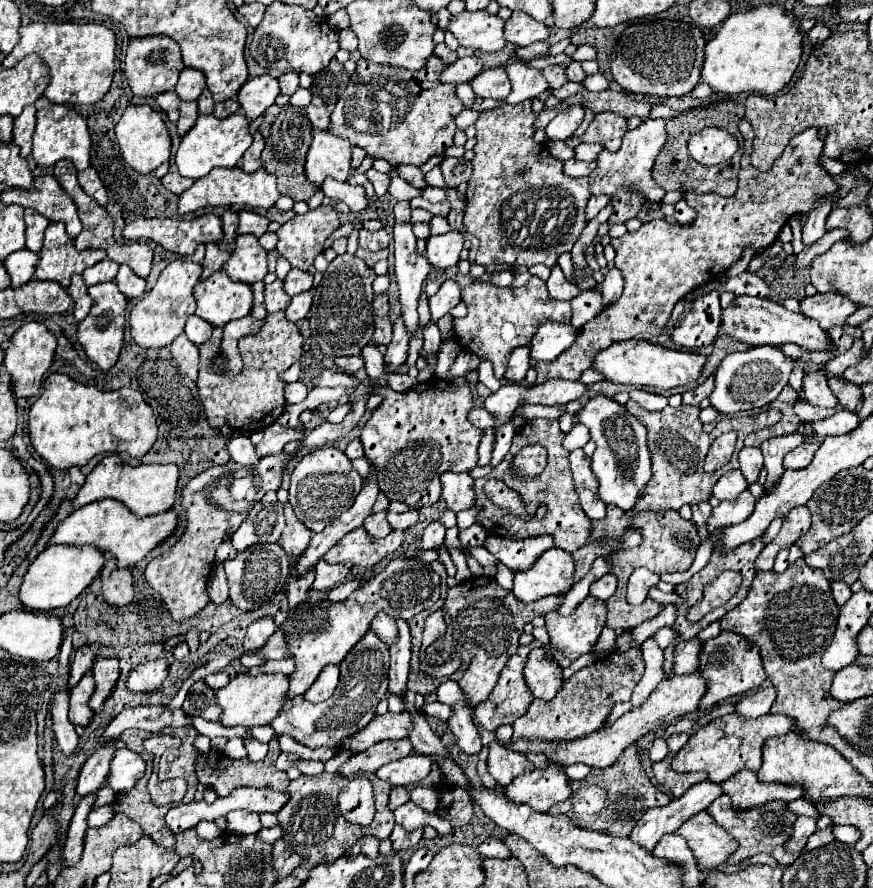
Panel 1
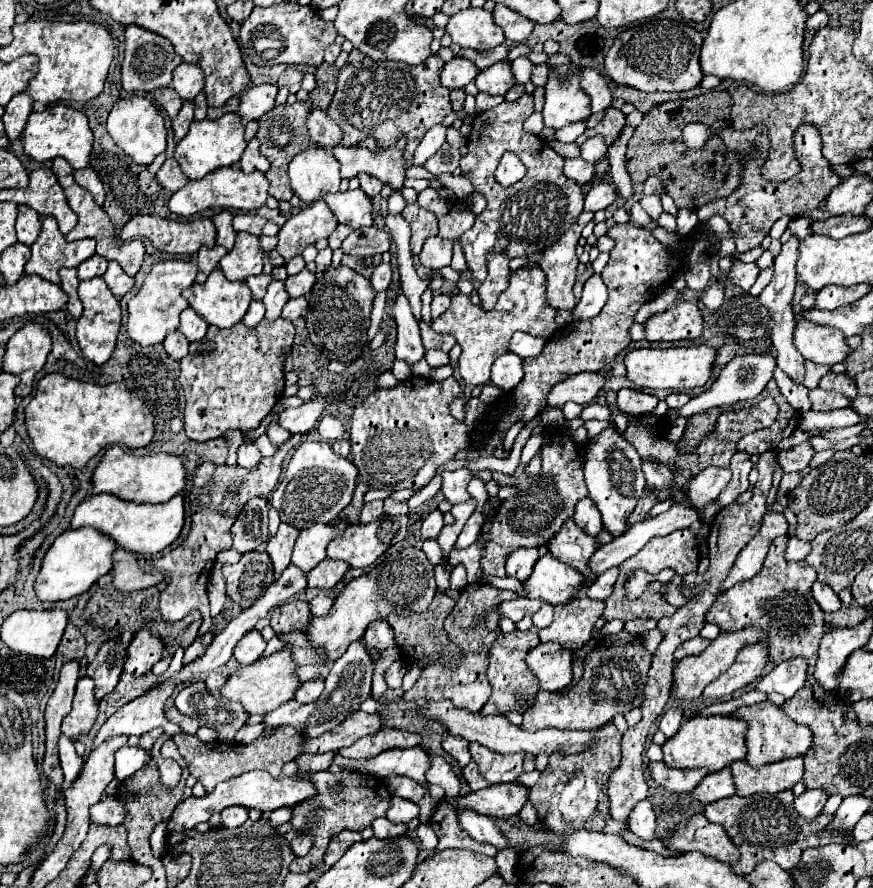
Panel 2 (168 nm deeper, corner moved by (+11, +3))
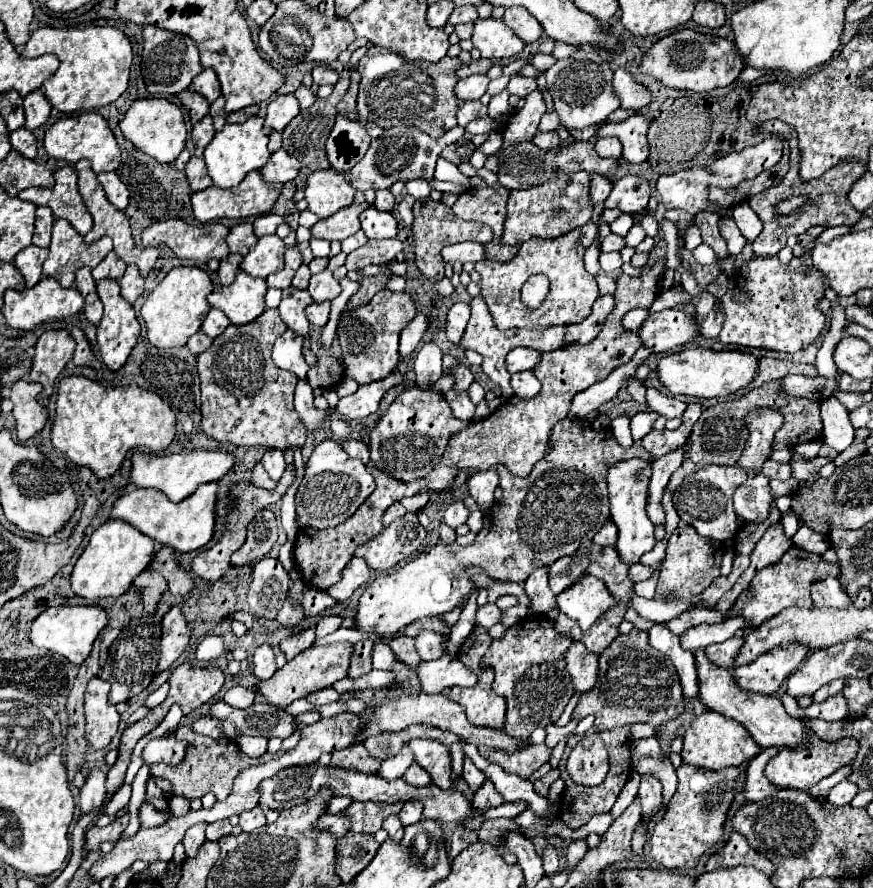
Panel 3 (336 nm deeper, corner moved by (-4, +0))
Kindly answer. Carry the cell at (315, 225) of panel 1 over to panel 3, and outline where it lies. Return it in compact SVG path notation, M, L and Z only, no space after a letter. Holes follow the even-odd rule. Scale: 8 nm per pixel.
M353 202L351 206L345 206L335 216L319 220L311 228L311 236L313 238L325 238L329 242L345 240L347 236L351 236L359 230L359 214L363 208L367 208L367 202L363 202L363 204Z

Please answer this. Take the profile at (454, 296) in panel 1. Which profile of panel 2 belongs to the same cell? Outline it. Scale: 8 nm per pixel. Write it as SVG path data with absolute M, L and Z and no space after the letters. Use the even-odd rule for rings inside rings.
M436 295L432 299L432 319L438 319L450 305L450 297L448 295Z

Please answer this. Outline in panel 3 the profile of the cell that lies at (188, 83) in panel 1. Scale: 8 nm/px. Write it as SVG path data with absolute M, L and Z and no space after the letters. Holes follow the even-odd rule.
M205 68L203 72L199 72L199 74L193 78L191 88L193 88L195 92L199 92L207 102L215 102L215 100L221 96L221 84L219 84L219 80L217 80L215 70L211 70L211 68Z

